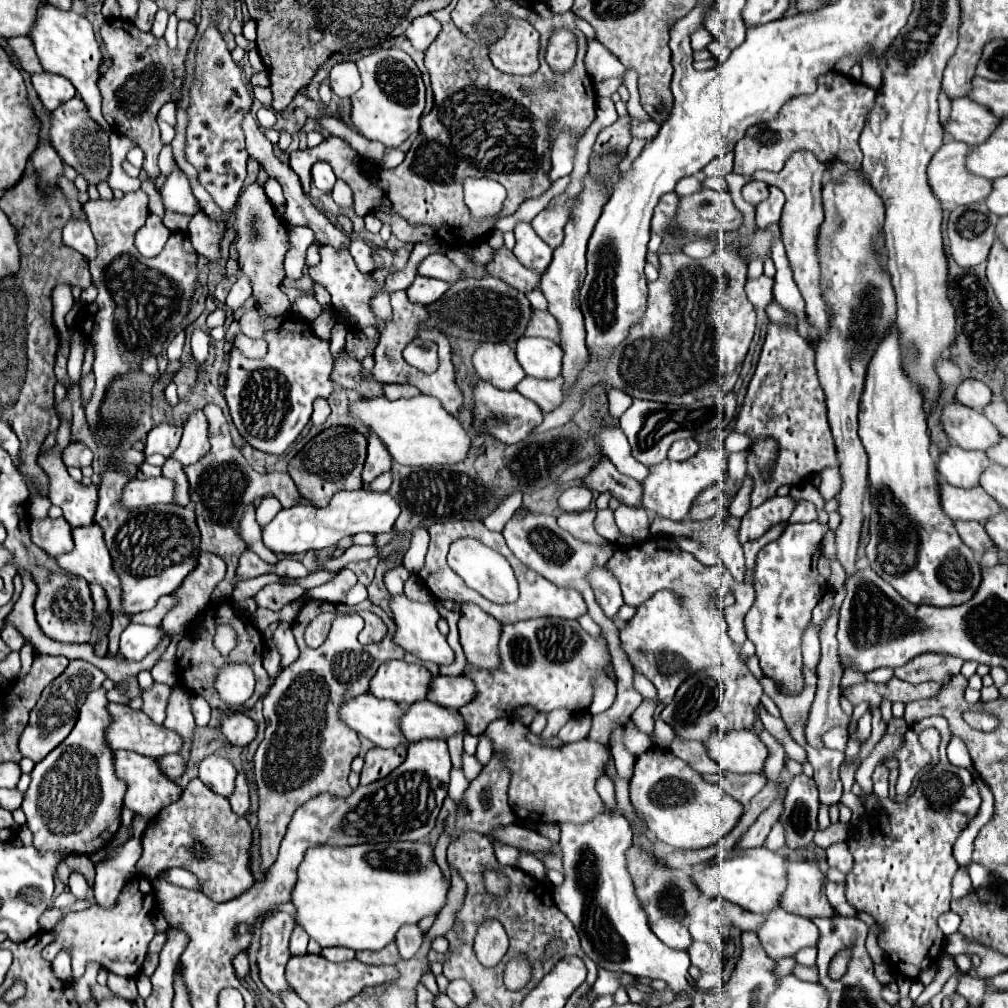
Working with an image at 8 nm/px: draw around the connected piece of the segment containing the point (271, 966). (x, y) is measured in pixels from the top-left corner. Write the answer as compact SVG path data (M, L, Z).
M277 912L261 924L261 948L257 954L257 964L261 970L263 984L279 996L281 990L289 988L285 980L285 964L291 958L289 936L295 920L287 912Z

